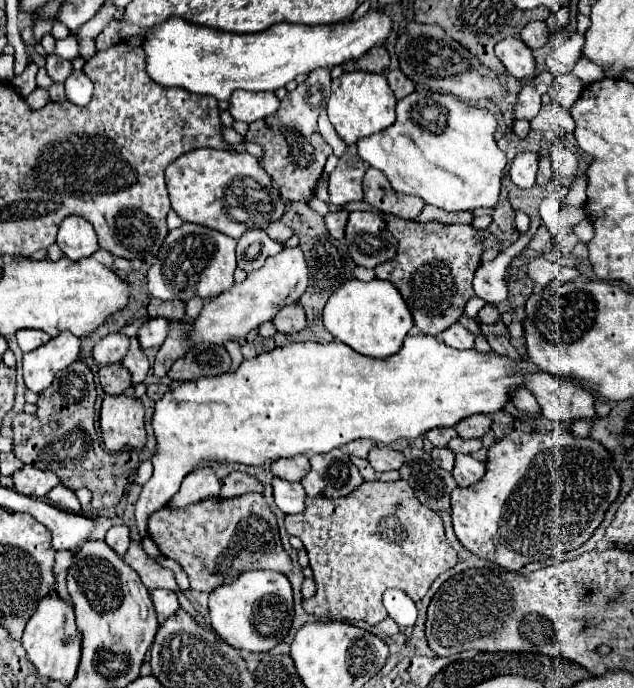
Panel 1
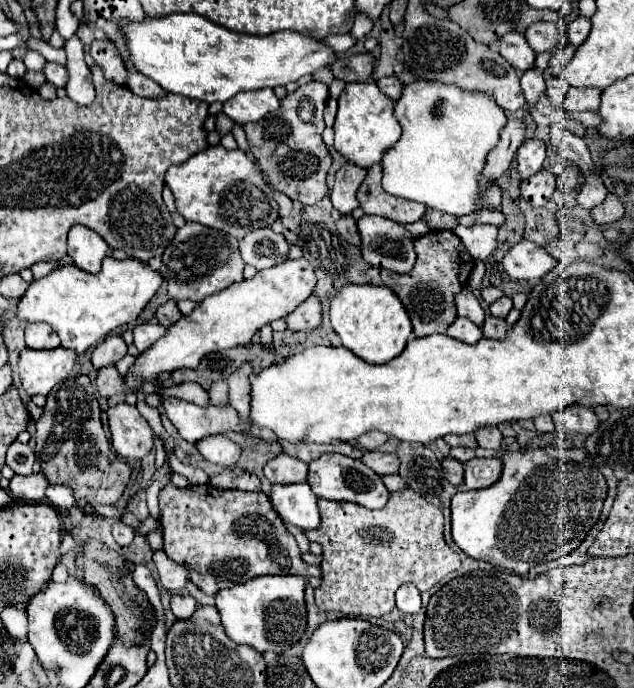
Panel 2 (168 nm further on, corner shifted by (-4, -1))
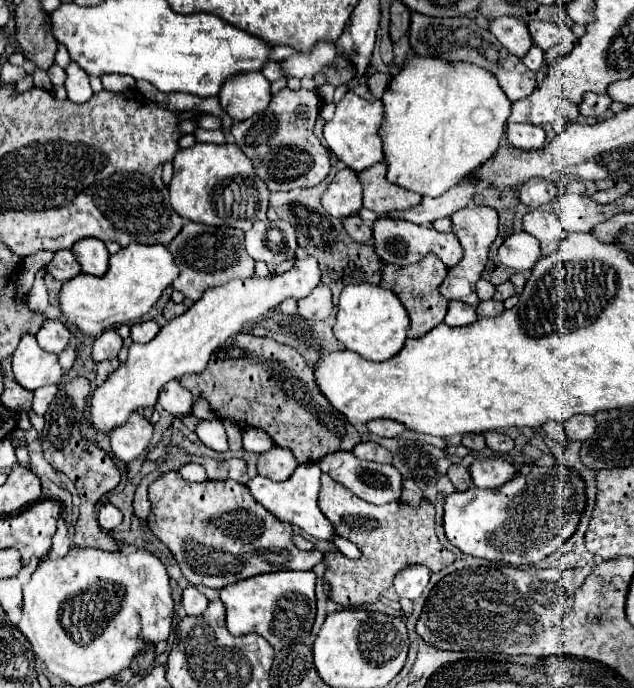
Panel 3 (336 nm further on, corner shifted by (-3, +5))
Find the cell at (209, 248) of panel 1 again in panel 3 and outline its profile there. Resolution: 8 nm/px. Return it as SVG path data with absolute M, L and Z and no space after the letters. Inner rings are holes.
M186 223L170 241L168 251L180 269L172 287L188 299L198 301L208 287L224 285L232 279L248 279L254 275L254 259L244 249L244 233L234 227L210 227L202 223Z

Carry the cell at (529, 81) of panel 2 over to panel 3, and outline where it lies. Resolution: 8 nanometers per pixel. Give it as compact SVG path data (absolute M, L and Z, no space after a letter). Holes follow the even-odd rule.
M534 45L534 47L526 53L526 57L522 59L522 63L524 63L528 69L532 69L532 71L536 73L536 71L542 67L542 63L544 63L544 59L542 59L542 57L544 57L544 51L542 51L540 47L536 47L536 45Z

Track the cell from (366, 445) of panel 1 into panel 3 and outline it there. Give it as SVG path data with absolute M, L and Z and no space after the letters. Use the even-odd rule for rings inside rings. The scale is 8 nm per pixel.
M380 419L380 421L370 421L366 425L366 429L370 433L374 433L374 435L380 435L380 437L398 437L404 431L404 425L400 425L396 421L384 421L384 419Z

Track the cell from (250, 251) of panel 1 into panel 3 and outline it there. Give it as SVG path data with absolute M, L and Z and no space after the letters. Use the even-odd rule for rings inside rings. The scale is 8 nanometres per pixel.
M256 221L250 231L246 231L246 251L254 261L264 261L268 265L278 265L286 259L294 257L298 243L296 243L296 231L286 221Z

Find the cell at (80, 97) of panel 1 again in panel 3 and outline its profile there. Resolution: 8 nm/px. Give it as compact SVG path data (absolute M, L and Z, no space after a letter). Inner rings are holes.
M70 61L66 67L66 91L68 99L74 103L86 103L92 97L92 87L88 83L88 73L76 65L76 61Z

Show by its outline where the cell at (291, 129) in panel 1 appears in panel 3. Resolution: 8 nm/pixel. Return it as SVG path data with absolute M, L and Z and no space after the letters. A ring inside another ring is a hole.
M282 89L278 91L266 111L246 121L232 125L236 145L252 161L256 175L268 185L270 191L292 191L320 185L330 173L330 155L314 135L314 123L320 113L322 101L310 89Z

